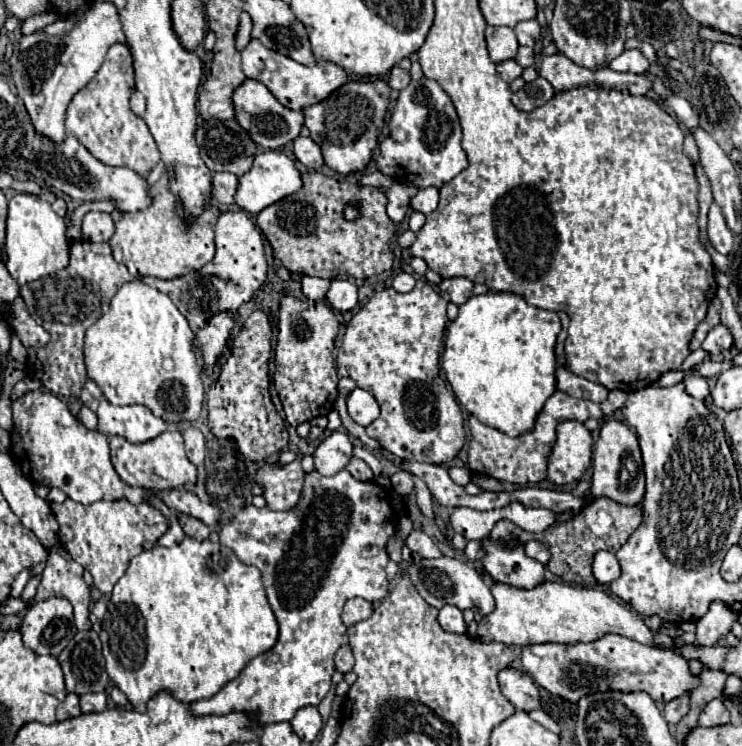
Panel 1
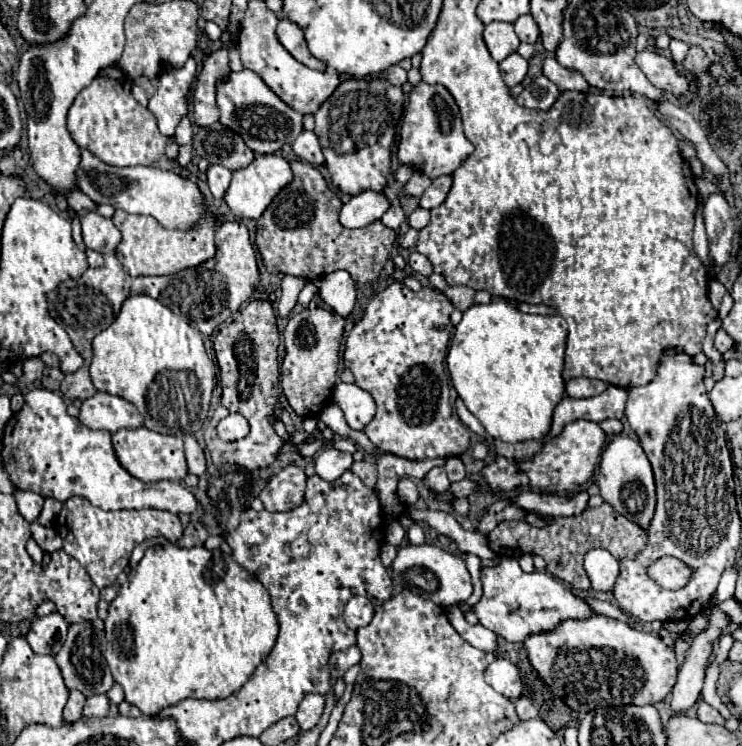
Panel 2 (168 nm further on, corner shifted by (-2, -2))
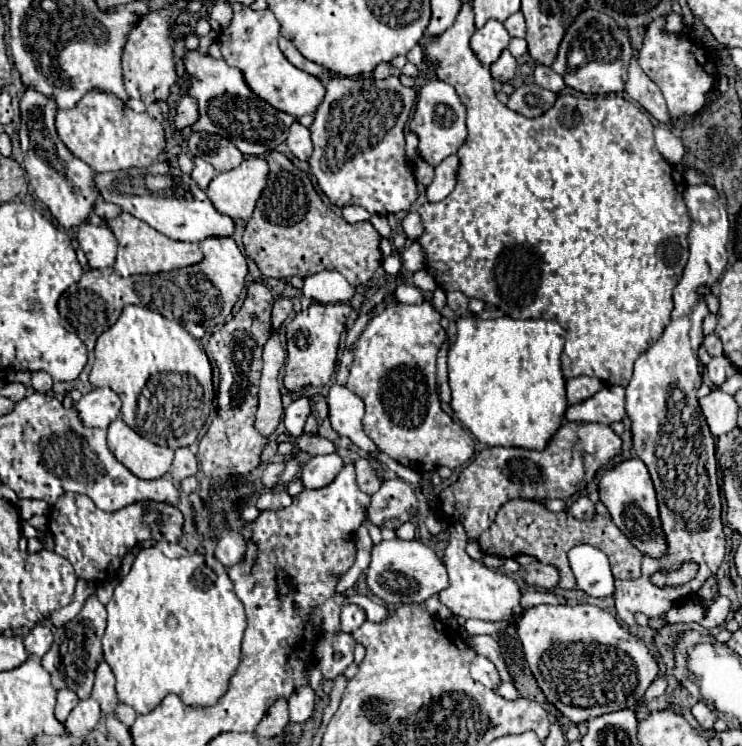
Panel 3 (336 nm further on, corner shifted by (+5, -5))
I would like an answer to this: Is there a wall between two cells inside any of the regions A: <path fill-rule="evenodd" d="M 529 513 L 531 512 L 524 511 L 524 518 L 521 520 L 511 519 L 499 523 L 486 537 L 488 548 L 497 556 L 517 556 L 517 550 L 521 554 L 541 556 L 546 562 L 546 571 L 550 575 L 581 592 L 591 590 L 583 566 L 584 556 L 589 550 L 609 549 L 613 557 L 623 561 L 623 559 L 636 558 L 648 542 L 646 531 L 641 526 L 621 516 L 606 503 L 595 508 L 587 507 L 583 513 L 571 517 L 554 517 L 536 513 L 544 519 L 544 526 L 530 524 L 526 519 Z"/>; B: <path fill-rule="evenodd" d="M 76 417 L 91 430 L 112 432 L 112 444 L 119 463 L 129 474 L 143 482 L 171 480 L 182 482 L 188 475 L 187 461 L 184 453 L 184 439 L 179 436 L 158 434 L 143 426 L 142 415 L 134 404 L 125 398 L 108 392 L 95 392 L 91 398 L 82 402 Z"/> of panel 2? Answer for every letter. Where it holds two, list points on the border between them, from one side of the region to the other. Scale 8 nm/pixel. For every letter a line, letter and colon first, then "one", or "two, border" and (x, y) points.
A: one
B: two, border (142, 426), (137, 428), (119, 428), (112, 433)

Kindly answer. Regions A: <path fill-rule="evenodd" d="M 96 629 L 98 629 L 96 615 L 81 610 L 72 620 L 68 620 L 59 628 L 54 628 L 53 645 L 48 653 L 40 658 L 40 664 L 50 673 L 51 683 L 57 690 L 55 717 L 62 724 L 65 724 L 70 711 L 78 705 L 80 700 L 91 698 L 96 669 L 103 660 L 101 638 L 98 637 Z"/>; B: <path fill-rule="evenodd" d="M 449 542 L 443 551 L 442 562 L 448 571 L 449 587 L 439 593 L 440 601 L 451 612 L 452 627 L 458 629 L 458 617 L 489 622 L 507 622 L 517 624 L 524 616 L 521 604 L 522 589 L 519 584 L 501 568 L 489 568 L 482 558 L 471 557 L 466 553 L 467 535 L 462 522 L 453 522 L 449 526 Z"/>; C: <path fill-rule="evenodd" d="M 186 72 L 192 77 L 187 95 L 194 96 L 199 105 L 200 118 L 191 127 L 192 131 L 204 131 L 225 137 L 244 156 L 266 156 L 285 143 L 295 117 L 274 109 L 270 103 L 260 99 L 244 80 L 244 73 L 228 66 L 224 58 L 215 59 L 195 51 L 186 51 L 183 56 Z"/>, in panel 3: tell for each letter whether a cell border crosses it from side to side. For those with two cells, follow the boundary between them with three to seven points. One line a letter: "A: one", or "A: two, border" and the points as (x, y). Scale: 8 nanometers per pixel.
A: two, border (57, 690), (69, 688), (81, 699)
B: one
C: one

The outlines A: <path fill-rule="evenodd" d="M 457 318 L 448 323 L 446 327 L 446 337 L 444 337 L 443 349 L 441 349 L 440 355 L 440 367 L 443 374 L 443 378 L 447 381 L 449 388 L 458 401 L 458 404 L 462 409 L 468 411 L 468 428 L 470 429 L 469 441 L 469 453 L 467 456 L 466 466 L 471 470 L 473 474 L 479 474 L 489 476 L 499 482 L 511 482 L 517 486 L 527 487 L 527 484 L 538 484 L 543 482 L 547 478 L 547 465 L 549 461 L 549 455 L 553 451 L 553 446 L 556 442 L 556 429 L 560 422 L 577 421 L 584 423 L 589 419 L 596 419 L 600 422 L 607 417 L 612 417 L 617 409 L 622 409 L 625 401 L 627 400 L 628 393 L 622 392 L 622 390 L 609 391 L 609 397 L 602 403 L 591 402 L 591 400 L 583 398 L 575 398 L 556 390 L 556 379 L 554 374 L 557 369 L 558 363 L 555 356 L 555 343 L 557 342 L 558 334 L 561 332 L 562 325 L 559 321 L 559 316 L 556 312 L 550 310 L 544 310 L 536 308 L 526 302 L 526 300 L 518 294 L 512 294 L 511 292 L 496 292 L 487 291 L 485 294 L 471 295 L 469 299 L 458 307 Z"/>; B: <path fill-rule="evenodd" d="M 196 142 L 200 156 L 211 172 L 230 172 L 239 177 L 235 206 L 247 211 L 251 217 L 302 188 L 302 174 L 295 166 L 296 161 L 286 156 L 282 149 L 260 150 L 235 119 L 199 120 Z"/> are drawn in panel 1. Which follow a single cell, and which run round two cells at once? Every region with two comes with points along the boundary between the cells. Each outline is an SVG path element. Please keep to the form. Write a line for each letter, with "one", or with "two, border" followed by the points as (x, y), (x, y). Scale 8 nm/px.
A: two, border (556, 390), (542, 405), (532, 427), (516, 436), (508, 435), (469, 414)
B: two, border (259, 149), (253, 158), (250, 168), (239, 177)

